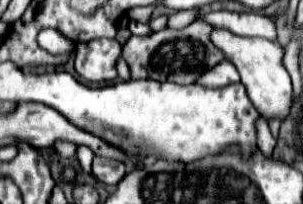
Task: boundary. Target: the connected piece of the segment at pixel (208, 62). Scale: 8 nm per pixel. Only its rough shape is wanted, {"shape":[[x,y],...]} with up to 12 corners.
{"shape":[[194,20],[130,36],[134,80],[194,84],[224,56]]}

